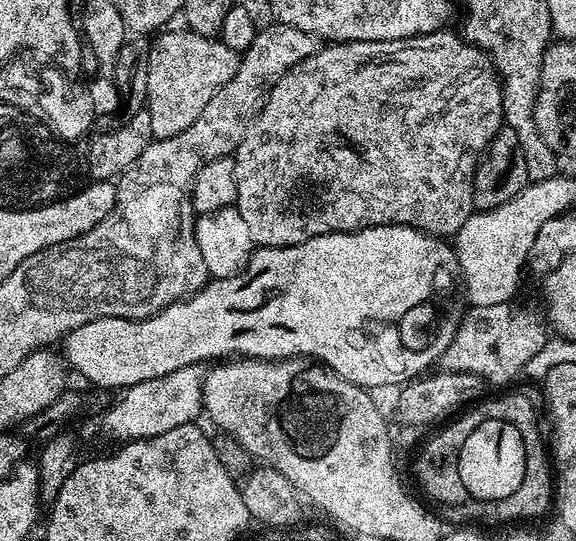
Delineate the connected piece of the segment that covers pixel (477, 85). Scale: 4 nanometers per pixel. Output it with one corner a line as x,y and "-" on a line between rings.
449,30
432,32
426,36
412,36
411,38
403,38
402,40
388,40
387,42
363,42
362,40
346,40
344,42
329,42
324,46
318,47
315,54
311,54
303,62
299,62
293,68
289,68
279,78
279,82
275,82
275,86
265,97
265,104
261,107
257,117
253,119
253,123
245,132
243,142
239,142
237,151
233,156
235,162
235,186
237,187
237,203
235,207
239,210
239,214
243,214
243,222
250,232
254,245
262,248
282,248
283,246
295,246
299,242
307,242
316,236
323,234
331,234
332,232
358,232
360,228
370,228
371,226
379,226
380,224
402,224
403,226
411,226
418,228
421,232
430,232
432,236
440,236
442,238
456,237
457,231
463,226
463,222
467,222
467,218
474,212
472,202
473,175
477,170
477,165
481,160
483,153
489,144
497,136
498,132
503,128
503,94
501,93
501,81
498,77
496,68
493,67
492,60
484,50
478,48
477,45
466,42
460,35
457,36

